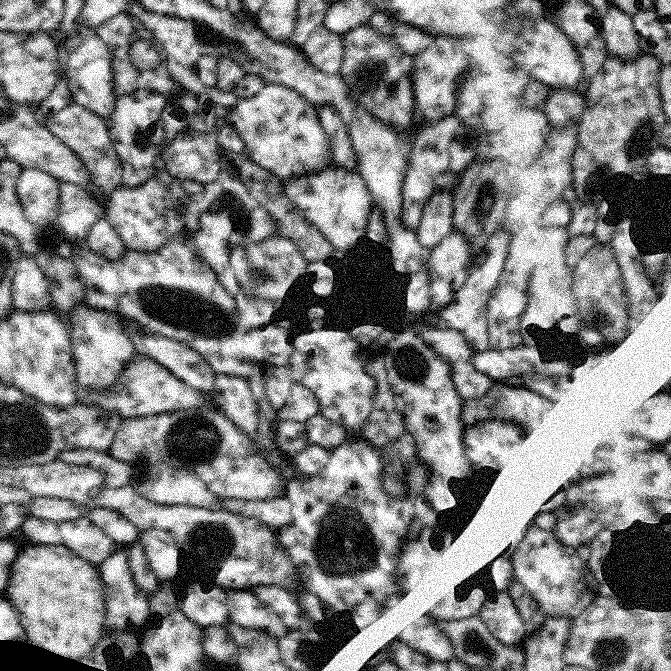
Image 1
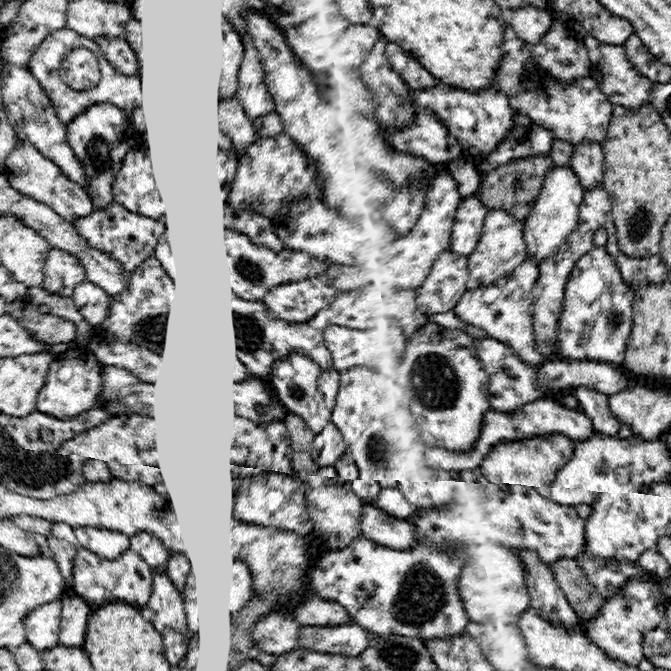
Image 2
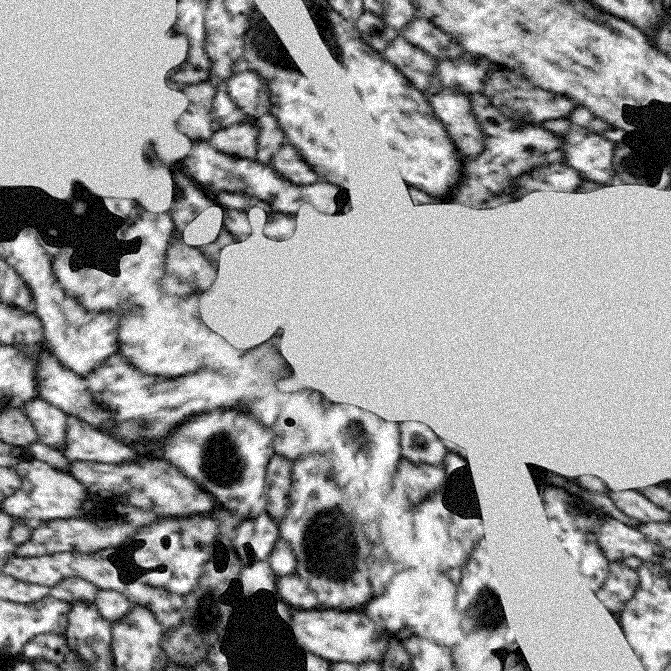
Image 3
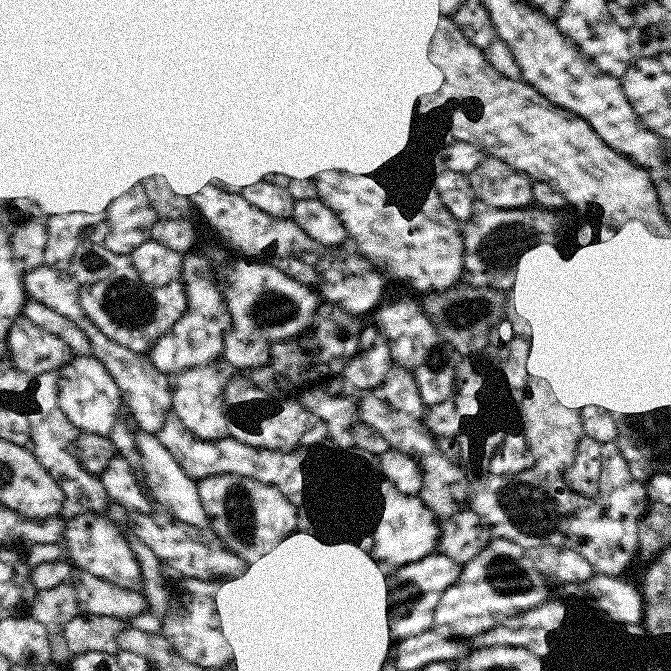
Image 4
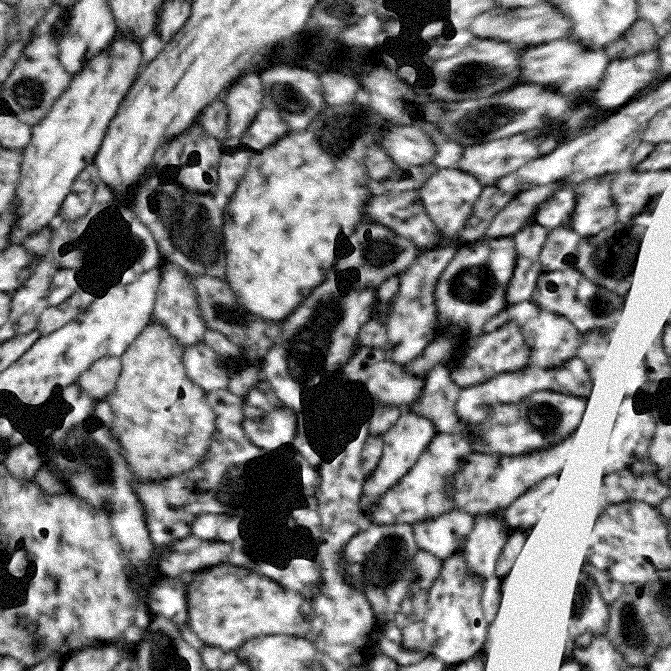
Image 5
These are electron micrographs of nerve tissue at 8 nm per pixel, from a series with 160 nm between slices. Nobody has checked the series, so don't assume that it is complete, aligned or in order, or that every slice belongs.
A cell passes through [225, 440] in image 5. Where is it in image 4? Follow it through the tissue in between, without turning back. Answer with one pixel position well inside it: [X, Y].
[541, 509]

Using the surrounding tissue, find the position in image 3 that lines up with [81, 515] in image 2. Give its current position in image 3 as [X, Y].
[12, 577]

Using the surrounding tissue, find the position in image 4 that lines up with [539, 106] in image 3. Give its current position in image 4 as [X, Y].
[522, 191]

